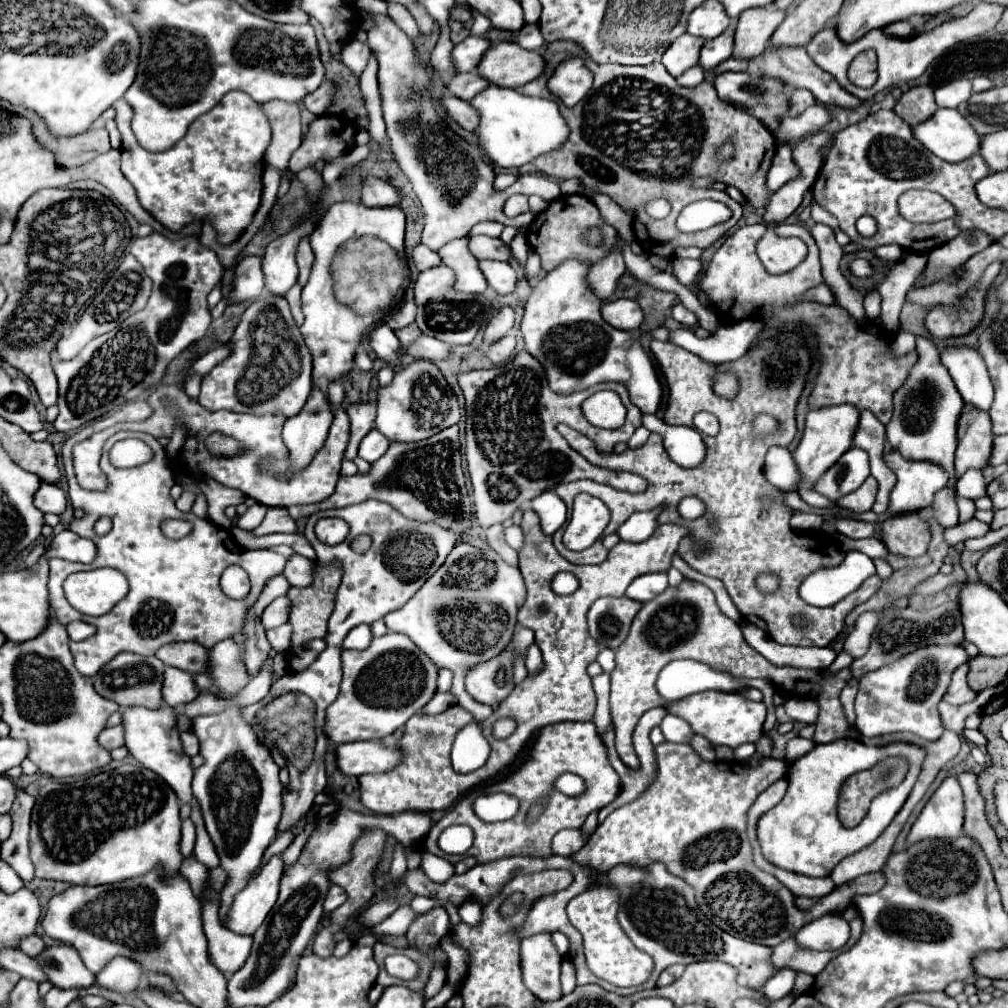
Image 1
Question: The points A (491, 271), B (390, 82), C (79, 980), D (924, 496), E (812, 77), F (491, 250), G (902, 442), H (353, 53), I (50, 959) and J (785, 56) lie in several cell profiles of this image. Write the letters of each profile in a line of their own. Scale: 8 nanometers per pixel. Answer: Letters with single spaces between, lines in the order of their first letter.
A
B
C I
D
E J
F
G
H

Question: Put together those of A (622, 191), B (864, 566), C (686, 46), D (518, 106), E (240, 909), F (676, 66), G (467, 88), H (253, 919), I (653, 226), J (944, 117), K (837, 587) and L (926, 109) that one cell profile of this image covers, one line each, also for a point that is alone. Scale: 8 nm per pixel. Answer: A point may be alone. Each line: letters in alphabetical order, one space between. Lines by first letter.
A I
B K
C F
D
E H
G
J
L

